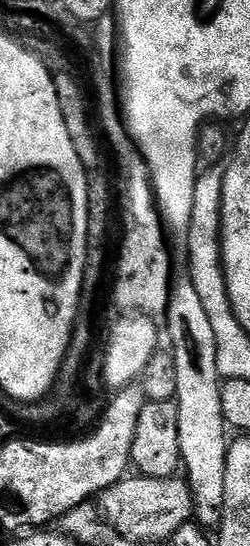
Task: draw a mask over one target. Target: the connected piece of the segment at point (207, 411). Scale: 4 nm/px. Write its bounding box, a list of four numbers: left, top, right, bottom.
[163,276,227,527]

